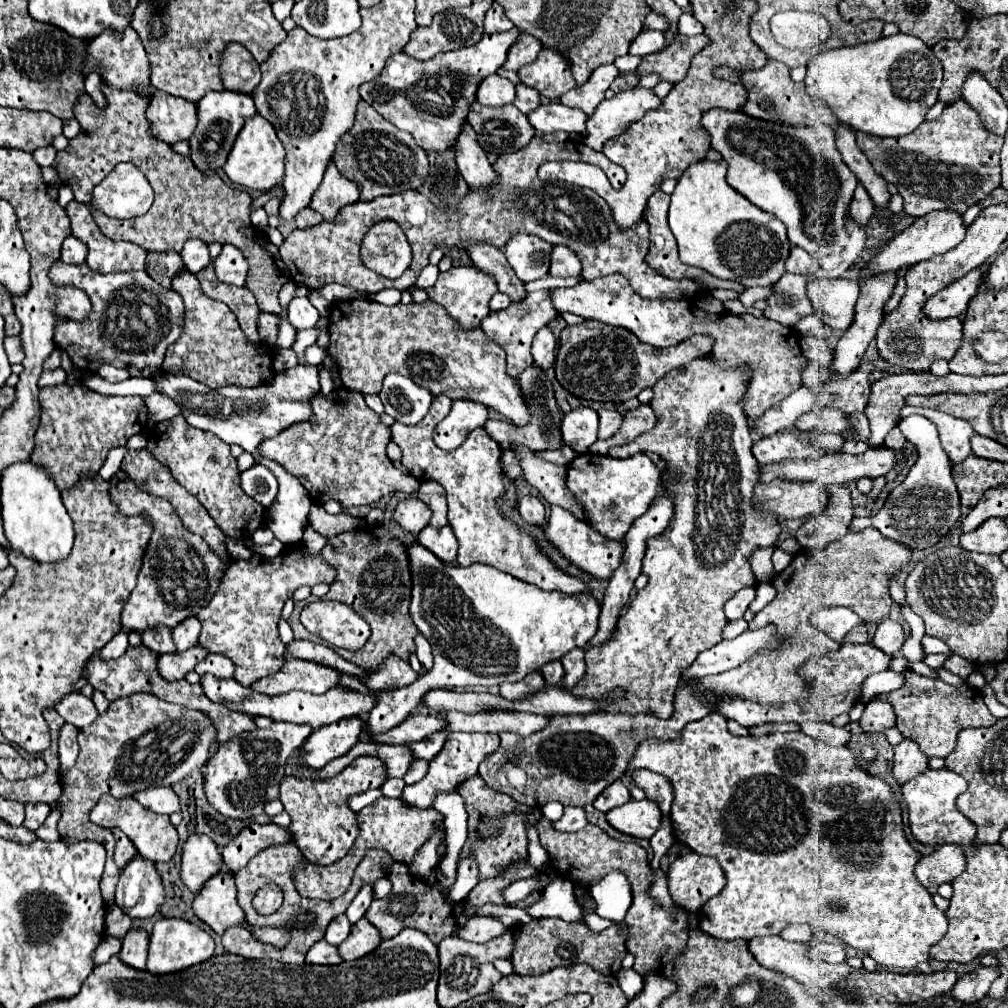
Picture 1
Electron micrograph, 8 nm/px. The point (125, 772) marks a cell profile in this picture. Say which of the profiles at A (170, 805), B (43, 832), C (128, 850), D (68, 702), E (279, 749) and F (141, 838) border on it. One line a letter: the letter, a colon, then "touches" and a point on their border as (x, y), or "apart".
A: touches (153, 786)
B: touches (58, 821)
C: touches (114, 850)
D: touches (89, 724)
E: touches (211, 753)
F: touches (97, 803)

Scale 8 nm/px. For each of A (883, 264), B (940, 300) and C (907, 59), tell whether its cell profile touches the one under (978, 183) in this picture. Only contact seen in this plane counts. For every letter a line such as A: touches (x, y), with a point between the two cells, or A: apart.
A: touches (939, 209)
B: apart
C: touches (888, 136)

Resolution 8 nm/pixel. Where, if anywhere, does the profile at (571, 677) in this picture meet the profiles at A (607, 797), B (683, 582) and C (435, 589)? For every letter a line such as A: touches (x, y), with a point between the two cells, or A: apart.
A: apart
B: touches (584, 672)
C: touches (573, 648)

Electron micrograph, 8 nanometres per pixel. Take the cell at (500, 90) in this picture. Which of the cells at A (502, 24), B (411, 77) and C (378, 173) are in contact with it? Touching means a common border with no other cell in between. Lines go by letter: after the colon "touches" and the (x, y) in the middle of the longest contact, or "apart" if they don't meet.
A: apart
B: touches (480, 82)
C: apart

